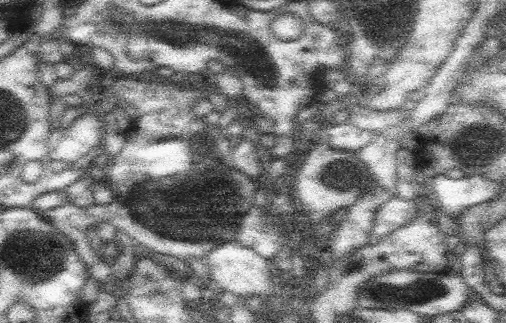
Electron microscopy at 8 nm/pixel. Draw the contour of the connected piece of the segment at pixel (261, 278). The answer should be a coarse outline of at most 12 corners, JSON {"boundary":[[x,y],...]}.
{"boundary":[[236,238],[205,263],[215,286],[246,301],[274,294],[271,260]]}

